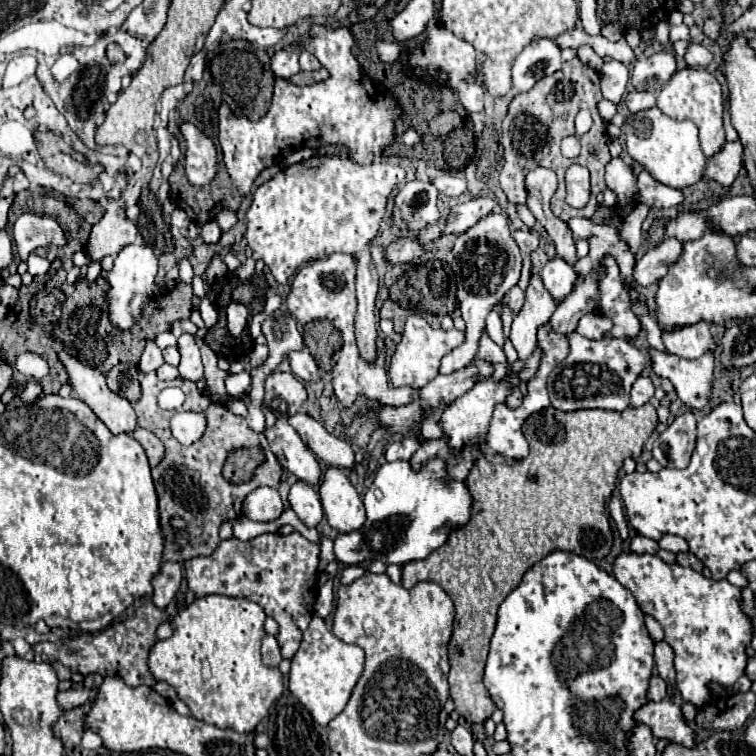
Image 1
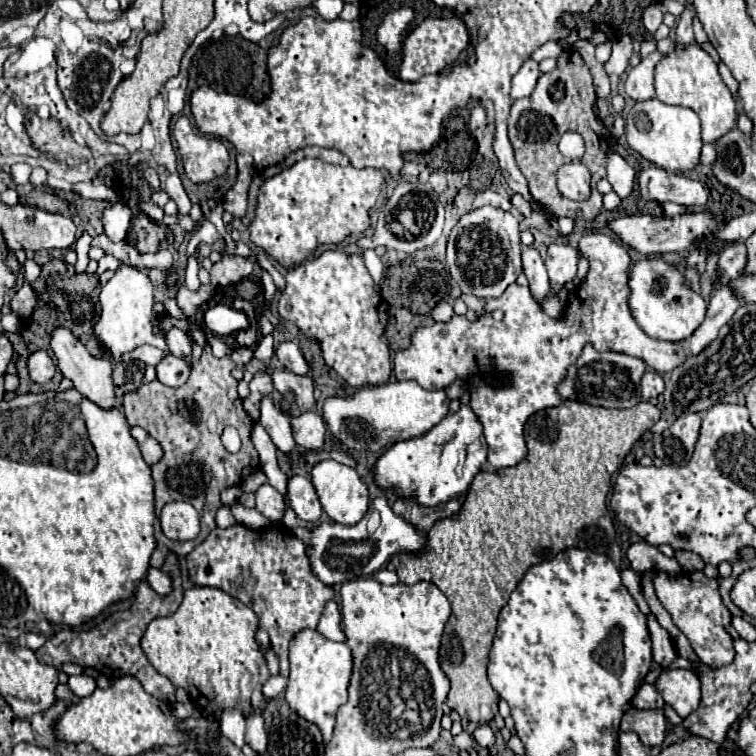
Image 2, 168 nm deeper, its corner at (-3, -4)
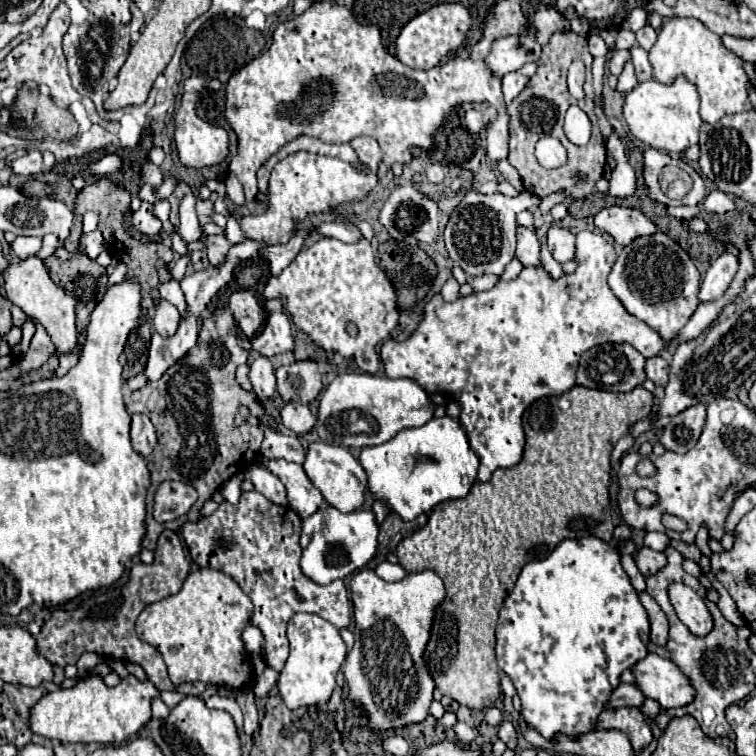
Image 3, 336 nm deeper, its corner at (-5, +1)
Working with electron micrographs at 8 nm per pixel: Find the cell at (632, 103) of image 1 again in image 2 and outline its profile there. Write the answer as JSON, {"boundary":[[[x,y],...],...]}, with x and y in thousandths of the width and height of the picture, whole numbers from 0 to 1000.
{"boundary":[[[864,67],[843,89],[837,89],[832,94],[832,102],[827,110],[827,123],[837,134],[858,134],[866,128],[866,115],[864,115],[866,86],[874,81],[874,75],[877,73],[872,67]]]}

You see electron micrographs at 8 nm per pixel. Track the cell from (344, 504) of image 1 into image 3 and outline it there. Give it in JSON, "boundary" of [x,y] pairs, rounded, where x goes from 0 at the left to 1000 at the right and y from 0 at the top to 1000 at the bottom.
{"boundary":[[[414,585],[409,587],[403,598],[401,622],[409,630],[411,640],[427,653],[427,659],[443,669],[451,677],[470,677],[480,669],[480,659],[485,651],[485,627],[475,608],[467,606],[467,601],[454,590],[440,590],[430,585]]]}

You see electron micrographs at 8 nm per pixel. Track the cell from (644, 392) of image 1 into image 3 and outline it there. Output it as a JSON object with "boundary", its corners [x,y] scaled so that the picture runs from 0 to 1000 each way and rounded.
{"boundary":[[[864,471],[864,474],[856,474],[853,492],[856,492],[856,500],[864,503],[869,511],[880,511],[885,497],[885,481],[877,471]]]}

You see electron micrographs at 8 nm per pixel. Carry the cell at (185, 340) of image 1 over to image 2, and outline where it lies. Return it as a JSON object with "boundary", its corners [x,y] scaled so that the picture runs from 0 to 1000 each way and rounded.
{"boundary":[[[226,435],[221,443],[218,443],[218,451],[224,456],[224,467],[247,478],[250,483],[255,483],[255,475],[253,475],[253,462],[255,462],[255,454],[250,448],[247,440],[237,438],[237,435]]]}

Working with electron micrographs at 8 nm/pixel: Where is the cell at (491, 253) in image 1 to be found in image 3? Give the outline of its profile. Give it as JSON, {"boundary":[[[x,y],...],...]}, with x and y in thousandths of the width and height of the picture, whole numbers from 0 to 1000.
{"boundary":[[[628,251],[618,254],[615,262],[607,267],[607,272],[597,280],[594,294],[589,299],[589,325],[594,339],[602,349],[607,349],[620,365],[636,365],[636,362],[665,362],[665,354],[679,344],[681,339],[681,283],[687,278],[697,278],[708,272],[716,262],[702,254],[689,254],[681,262],[671,262],[665,257],[634,257]]]}

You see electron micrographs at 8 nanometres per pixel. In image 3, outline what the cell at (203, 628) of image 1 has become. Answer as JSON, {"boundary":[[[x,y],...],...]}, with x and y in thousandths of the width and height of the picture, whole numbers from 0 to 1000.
{"boundary":[[[263,751],[247,762],[234,786],[194,799],[181,817],[179,833],[187,847],[194,847],[216,865],[231,910],[242,902],[266,899],[300,905],[313,913],[335,899],[319,847],[319,836],[329,825],[329,815],[332,794],[306,762],[290,754]]]}

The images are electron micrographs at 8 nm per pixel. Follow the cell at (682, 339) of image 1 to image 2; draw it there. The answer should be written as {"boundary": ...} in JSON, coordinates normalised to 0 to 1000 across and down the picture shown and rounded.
{"boundary":[[[848,343],[835,351],[832,358],[832,403],[837,419],[851,433],[851,438],[872,451],[903,451],[914,446],[925,430],[933,425],[935,403],[930,393],[903,377],[903,364],[877,343]]]}

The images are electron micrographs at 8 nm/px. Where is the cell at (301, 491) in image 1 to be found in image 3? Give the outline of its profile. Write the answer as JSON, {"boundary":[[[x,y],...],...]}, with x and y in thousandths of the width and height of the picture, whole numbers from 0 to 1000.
{"boundary":[[[353,608],[345,611],[351,619],[356,619],[377,643],[380,648],[380,664],[382,672],[396,677],[398,685],[411,683],[411,677],[419,677],[425,672],[427,656],[425,651],[411,640],[398,614],[380,611],[380,608]]]}

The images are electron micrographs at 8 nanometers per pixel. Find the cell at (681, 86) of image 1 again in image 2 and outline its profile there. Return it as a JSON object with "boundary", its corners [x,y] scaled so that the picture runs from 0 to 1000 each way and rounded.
{"boundary":[[[922,57],[909,65],[890,65],[877,75],[877,81],[866,91],[866,120],[869,131],[882,139],[898,139],[917,144],[927,157],[930,189],[946,189],[959,176],[964,176],[975,165],[975,139],[967,128],[967,120],[956,110],[948,94],[948,83],[925,65]]]}

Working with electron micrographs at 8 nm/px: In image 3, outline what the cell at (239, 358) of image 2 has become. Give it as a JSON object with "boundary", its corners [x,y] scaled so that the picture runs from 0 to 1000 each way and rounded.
{"boundary":[[[370,396],[353,397],[351,399],[351,431],[343,439],[343,444],[337,444],[332,450],[335,463],[340,463],[343,468],[358,474],[374,466],[385,466],[388,463],[388,444],[385,444],[385,426],[380,413],[374,410],[374,402]]]}

